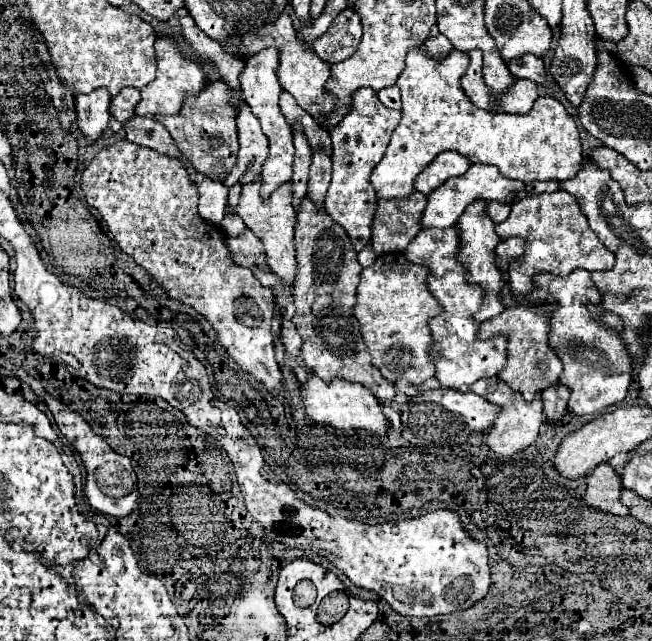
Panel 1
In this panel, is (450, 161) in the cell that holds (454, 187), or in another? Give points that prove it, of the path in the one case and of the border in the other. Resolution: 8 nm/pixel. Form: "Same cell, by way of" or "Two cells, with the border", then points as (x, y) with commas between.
Two cells, with the border (427, 197), (433, 190), (441, 186), (443, 182), (449, 180), (449, 178), (465, 175), (465, 172), (467, 172), (472, 163)

